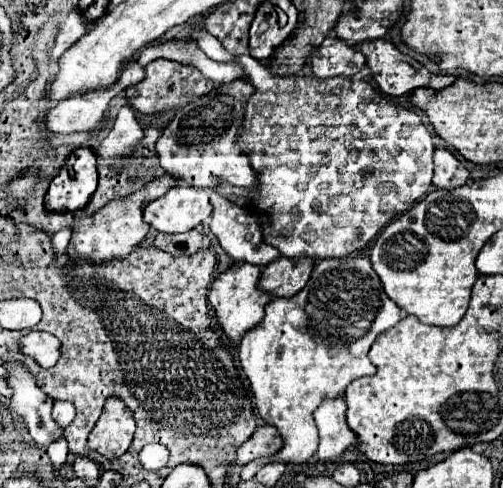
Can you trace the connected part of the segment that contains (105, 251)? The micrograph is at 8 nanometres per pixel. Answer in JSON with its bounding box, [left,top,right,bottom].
[68,174,178,264]

